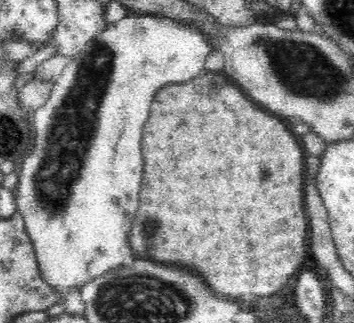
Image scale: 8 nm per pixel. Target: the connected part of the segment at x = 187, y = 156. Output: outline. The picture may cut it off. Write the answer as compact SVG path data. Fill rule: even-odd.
M205 71L200 75L196 76L192 80L189 80L185 83L168 83L164 85L156 94L153 96L152 106L150 107L150 114L148 120L144 123L143 126L143 135L142 135L142 154L144 154L144 176L140 190L140 204L139 210L137 211L136 219L134 220L134 225L131 228L129 234L130 247L132 248L132 253L135 258L143 259L143 260L156 260L156 262L166 262L166 264L186 264L184 268L190 268L190 270L194 270L194 272L198 272L200 276L204 276L204 280L210 284L210 288L218 294L218 296L232 296L232 298L236 298L236 296L244 296L244 294L254 294L254 296L272 296L274 292L278 292L288 280L290 280L290 276L292 274L296 274L298 272L298 268L300 268L300 264L304 262L304 258L306 258L306 234L308 234L308 224L306 224L306 214L304 214L304 196L302 196L302 186L304 186L304 152L302 152L303 148L300 143L299 136L296 134L292 134L288 131L288 127L282 123L282 118L277 115L272 116L273 113L266 114L264 110L260 110L262 108L257 103L254 104L255 101L251 99L248 100L236 86L232 85L232 80L228 78L226 74L221 72Z

